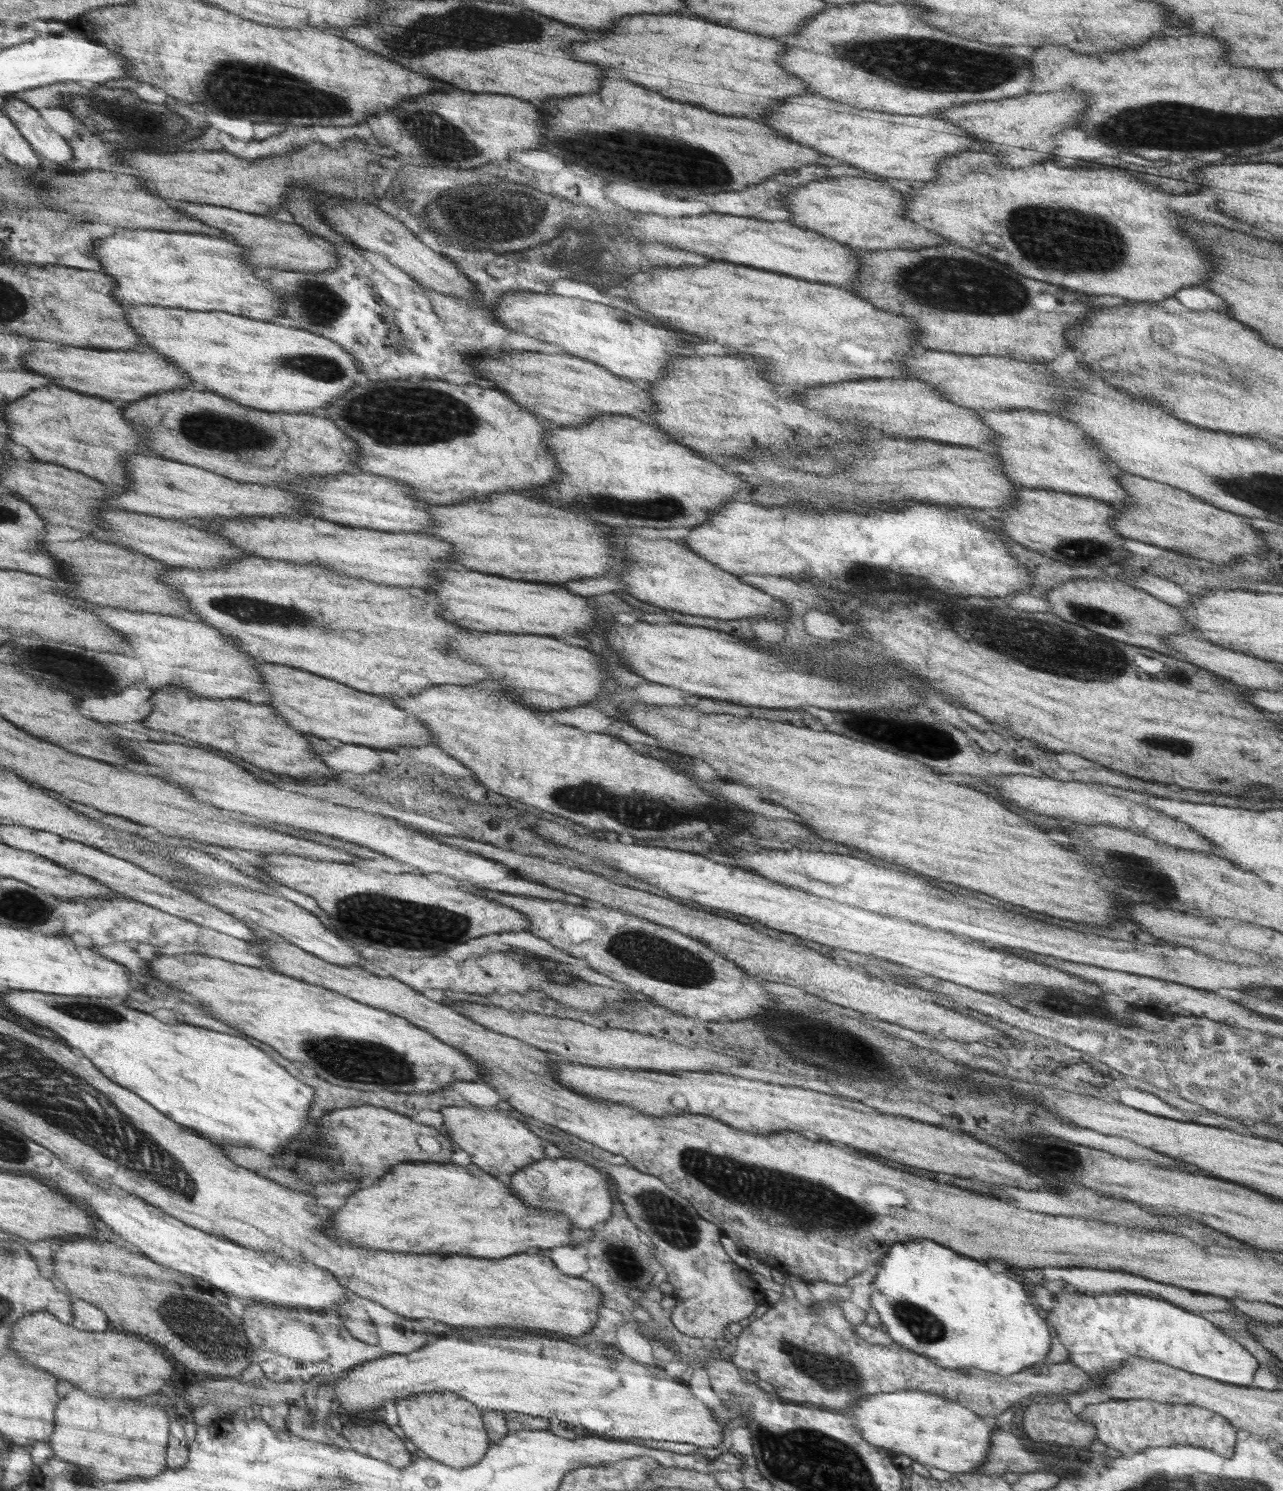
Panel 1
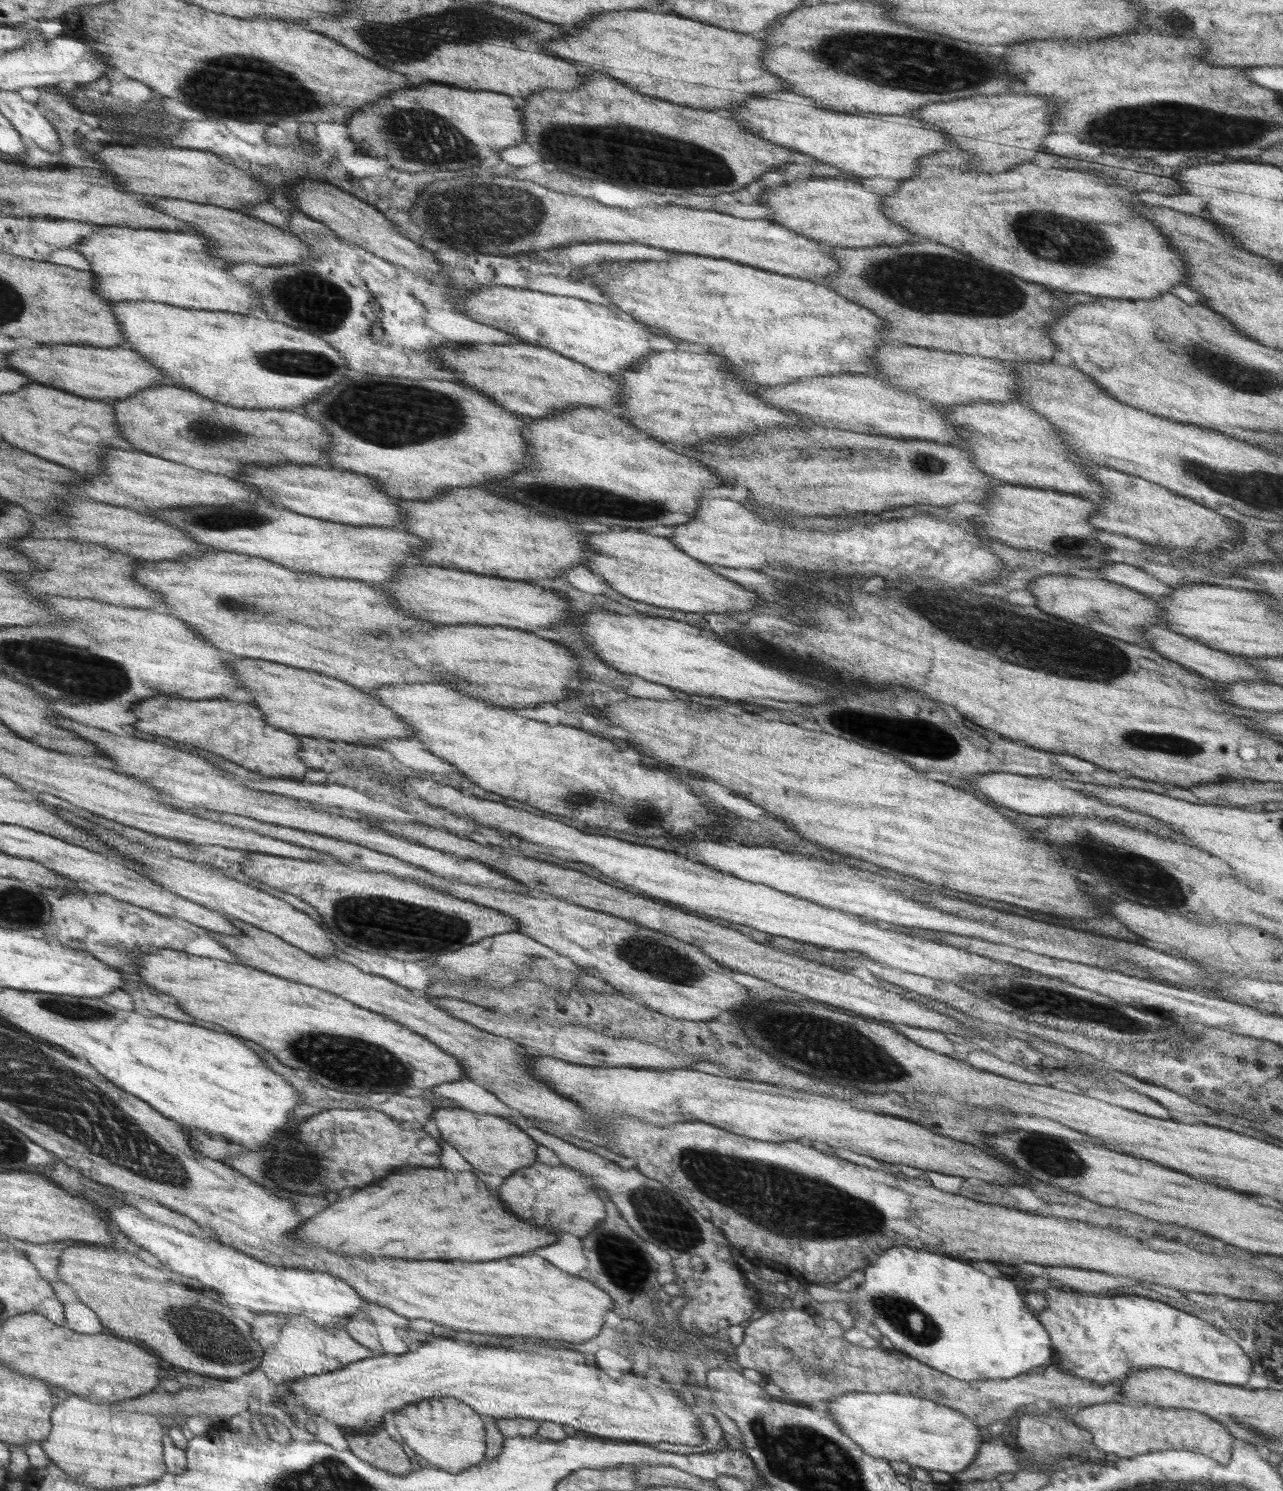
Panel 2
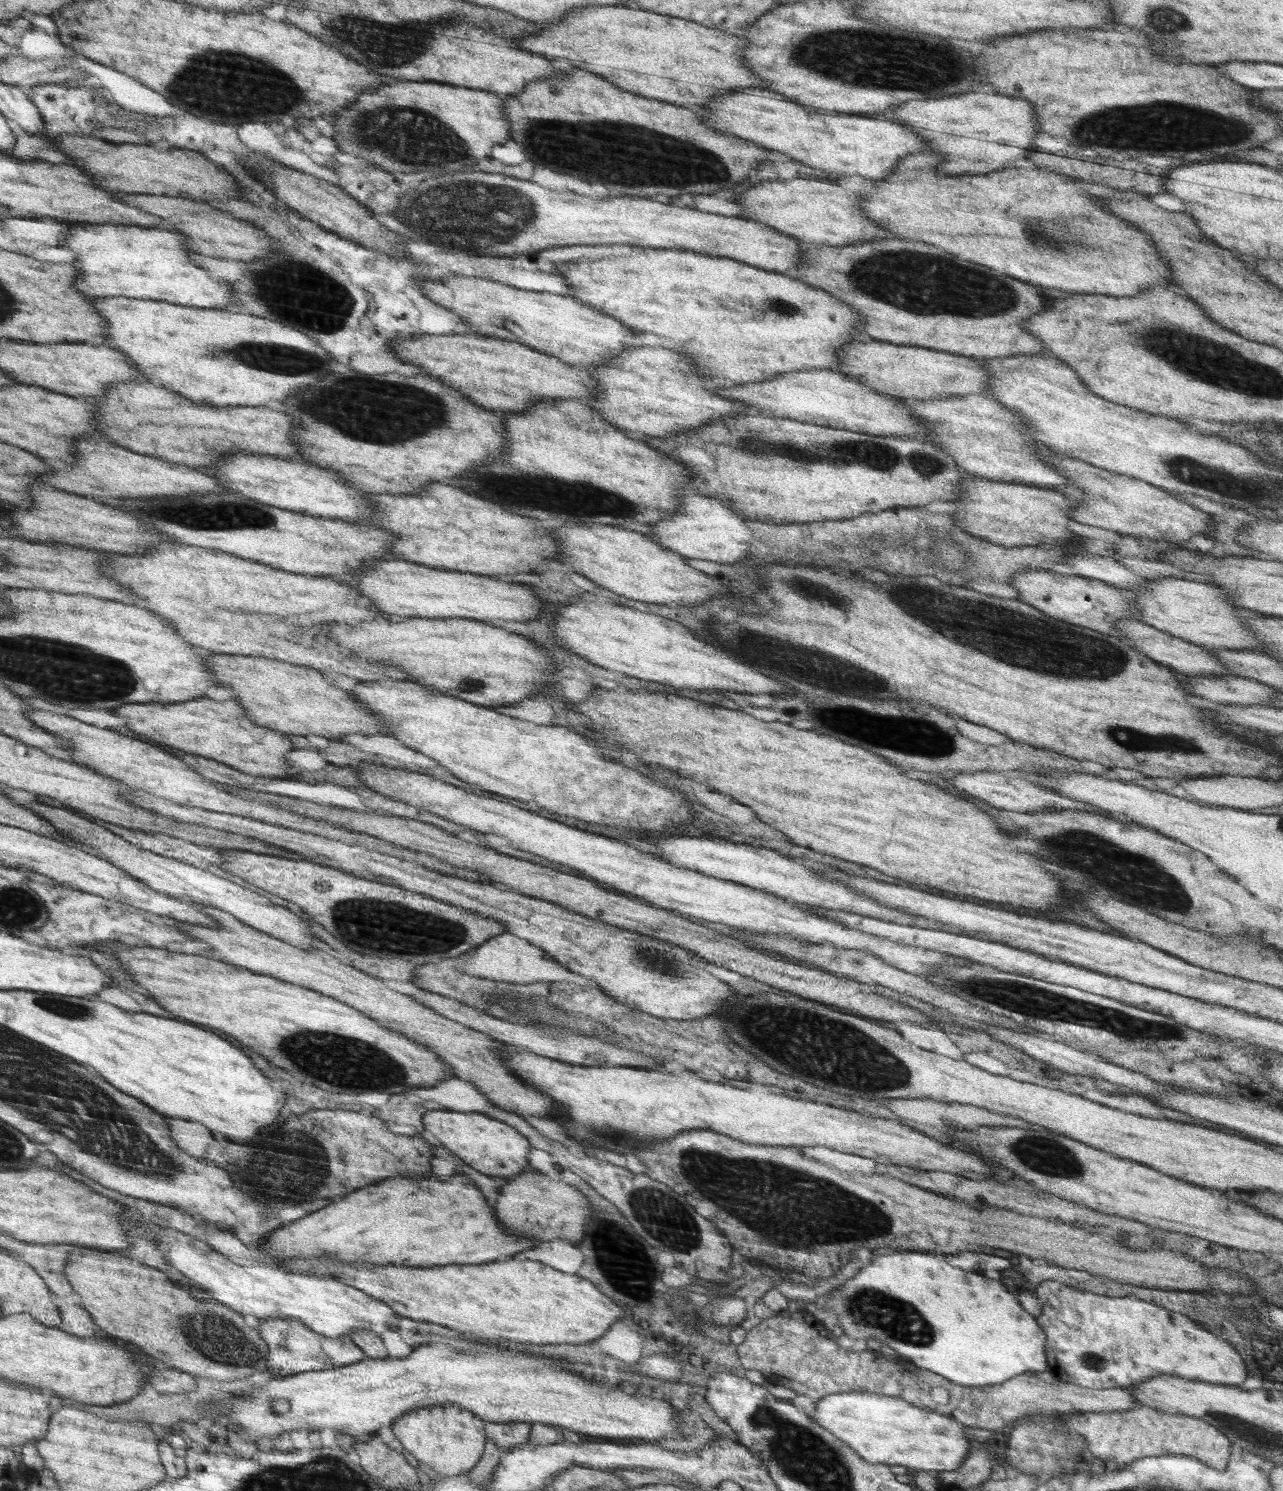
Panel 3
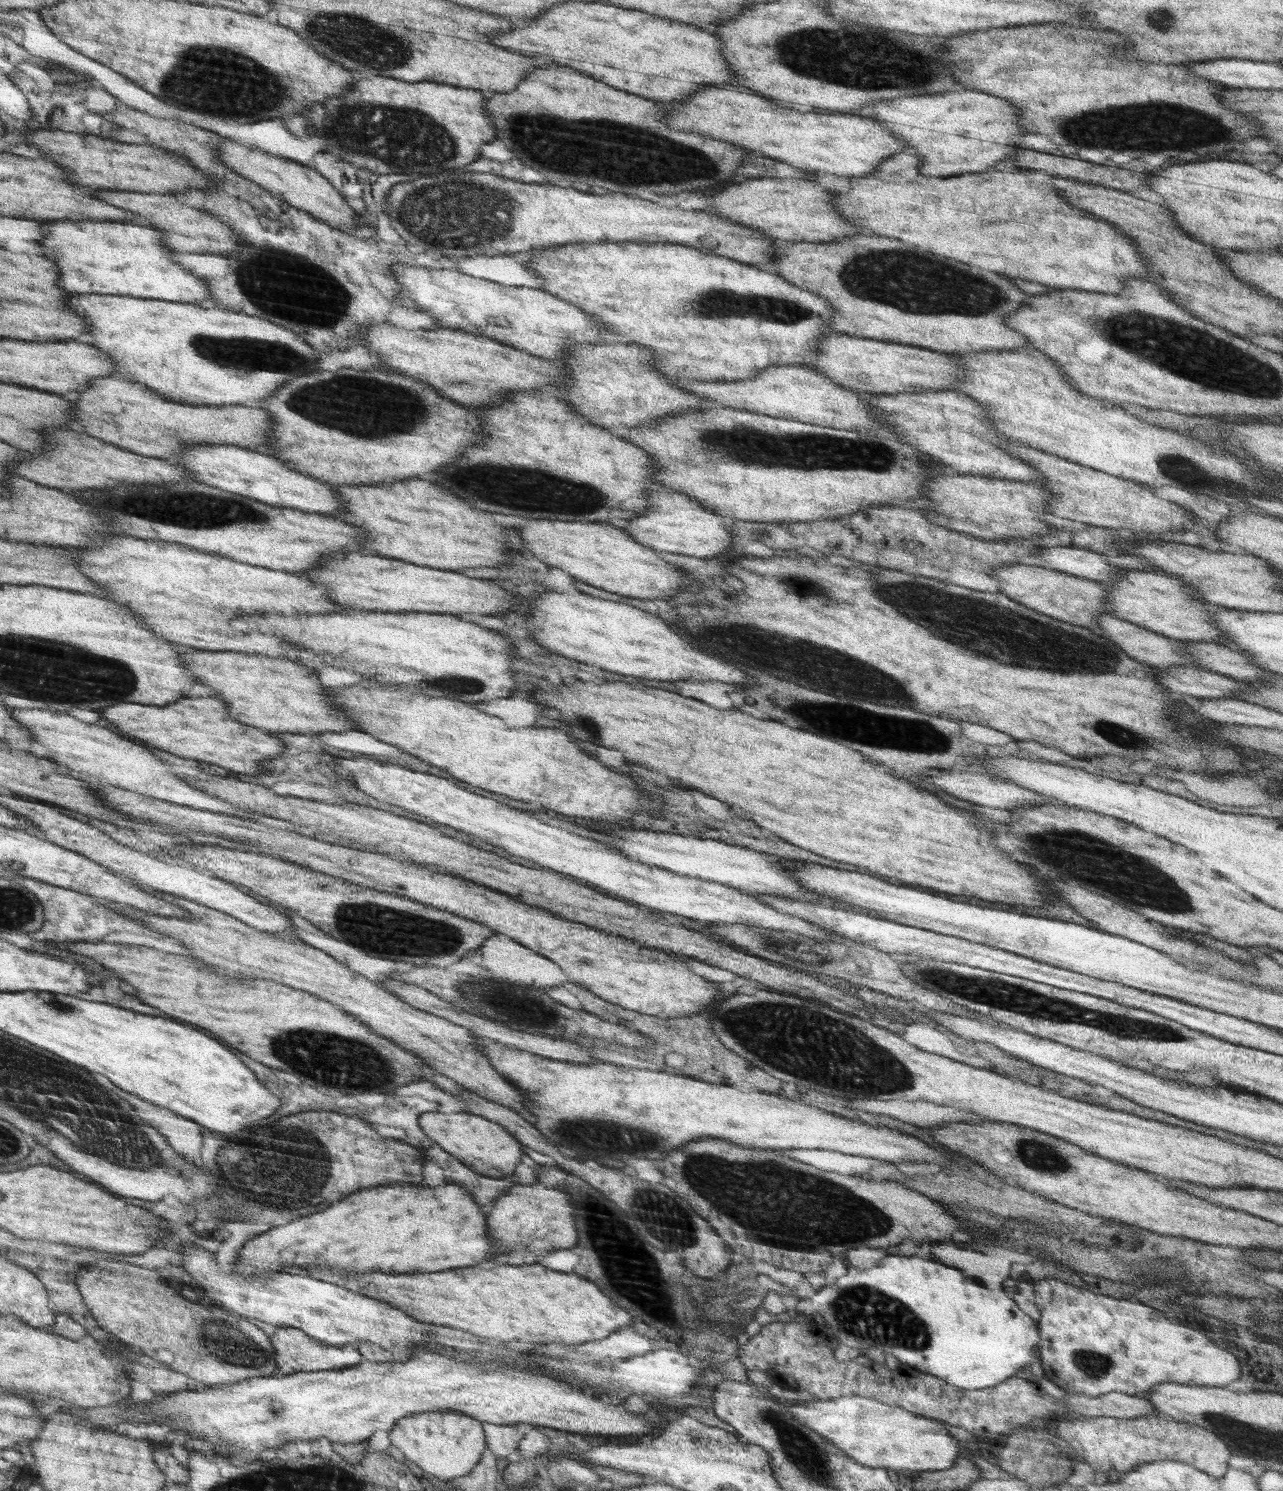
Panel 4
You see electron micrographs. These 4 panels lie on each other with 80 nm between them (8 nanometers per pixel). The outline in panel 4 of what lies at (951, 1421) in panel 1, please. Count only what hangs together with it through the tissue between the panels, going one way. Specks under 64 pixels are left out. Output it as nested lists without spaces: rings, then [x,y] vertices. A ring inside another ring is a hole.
[[[852,1395],[826,1401],[818,1399],[812,1404],[790,1405],[787,1410],[810,1430],[833,1442],[848,1458],[864,1466],[897,1471],[941,1471],[962,1456],[958,1452],[958,1440],[950,1437],[947,1430],[936,1423],[936,1418],[908,1412],[879,1398]]]

